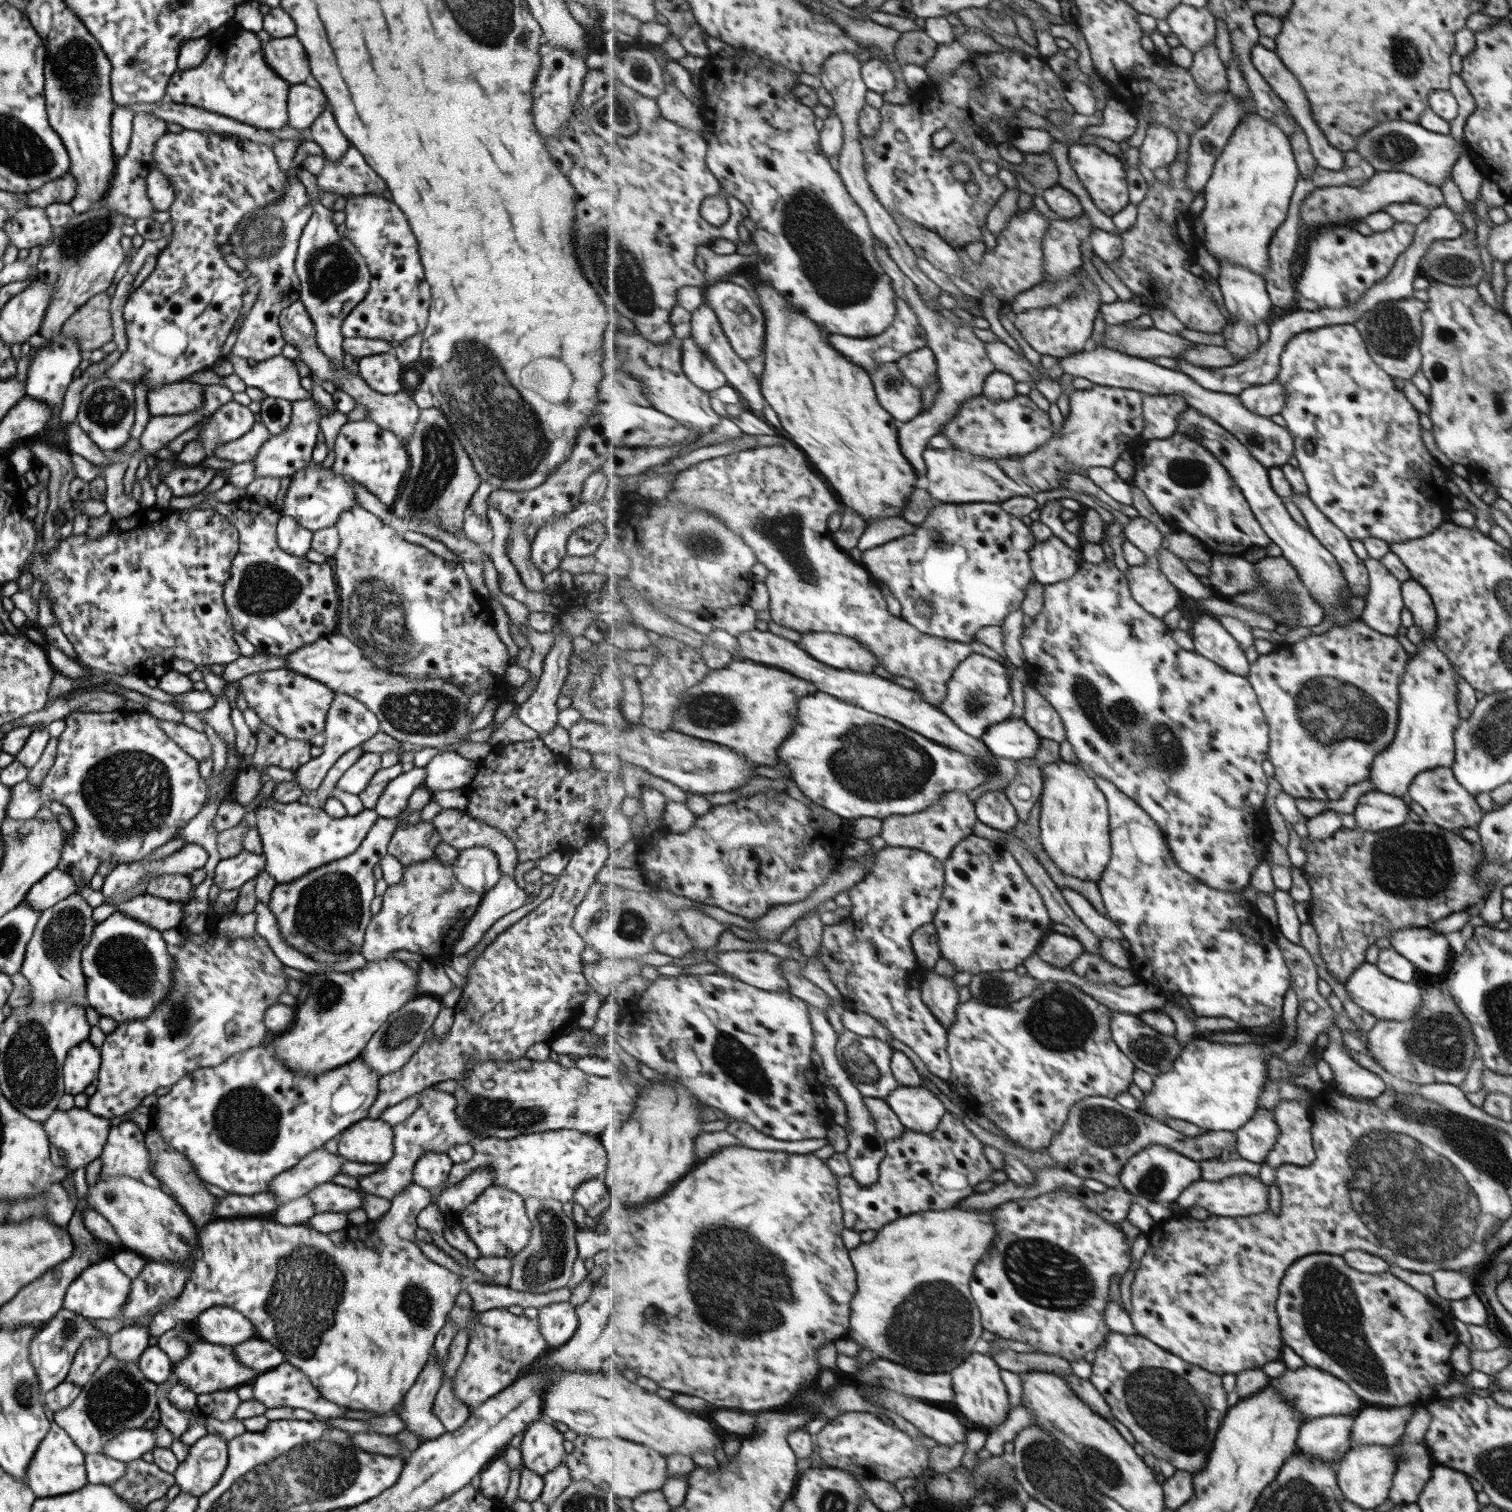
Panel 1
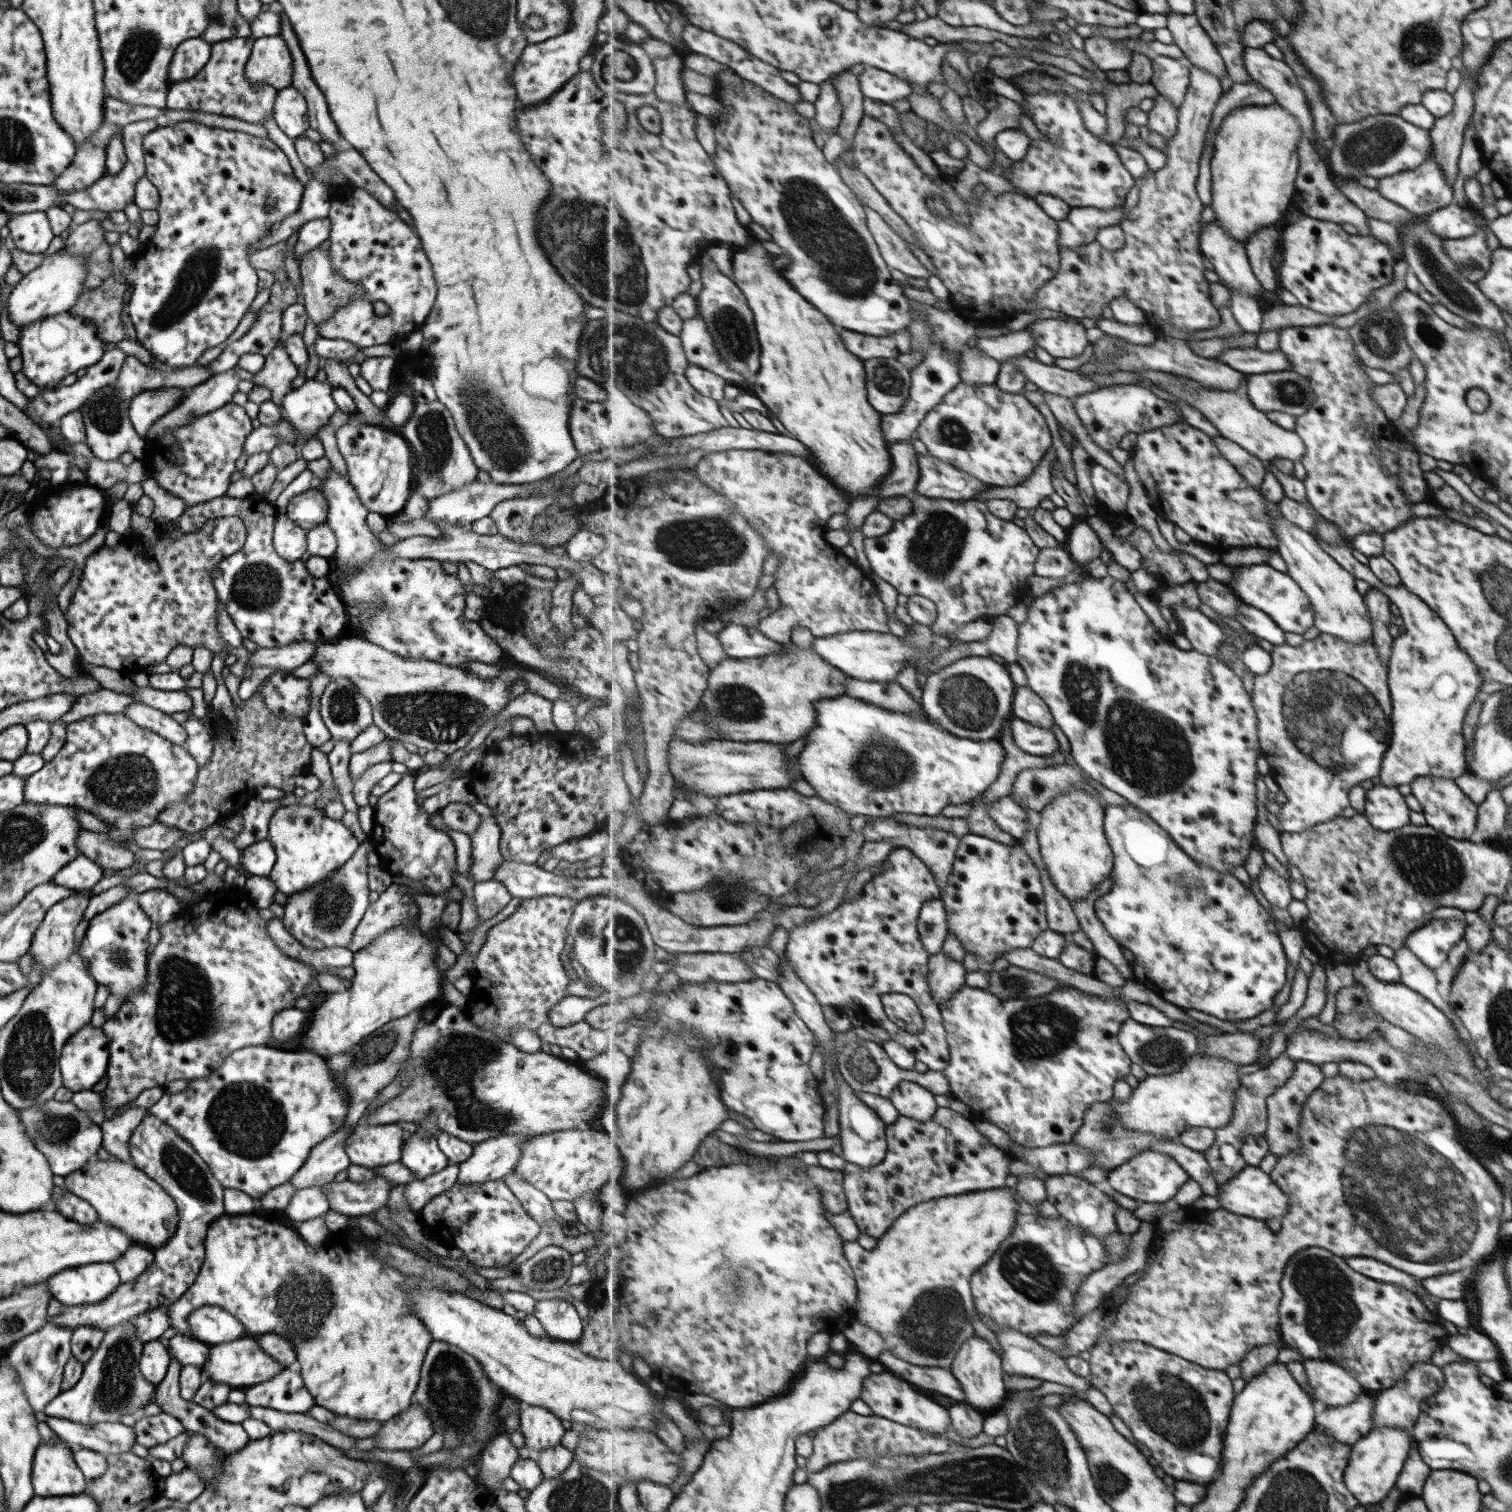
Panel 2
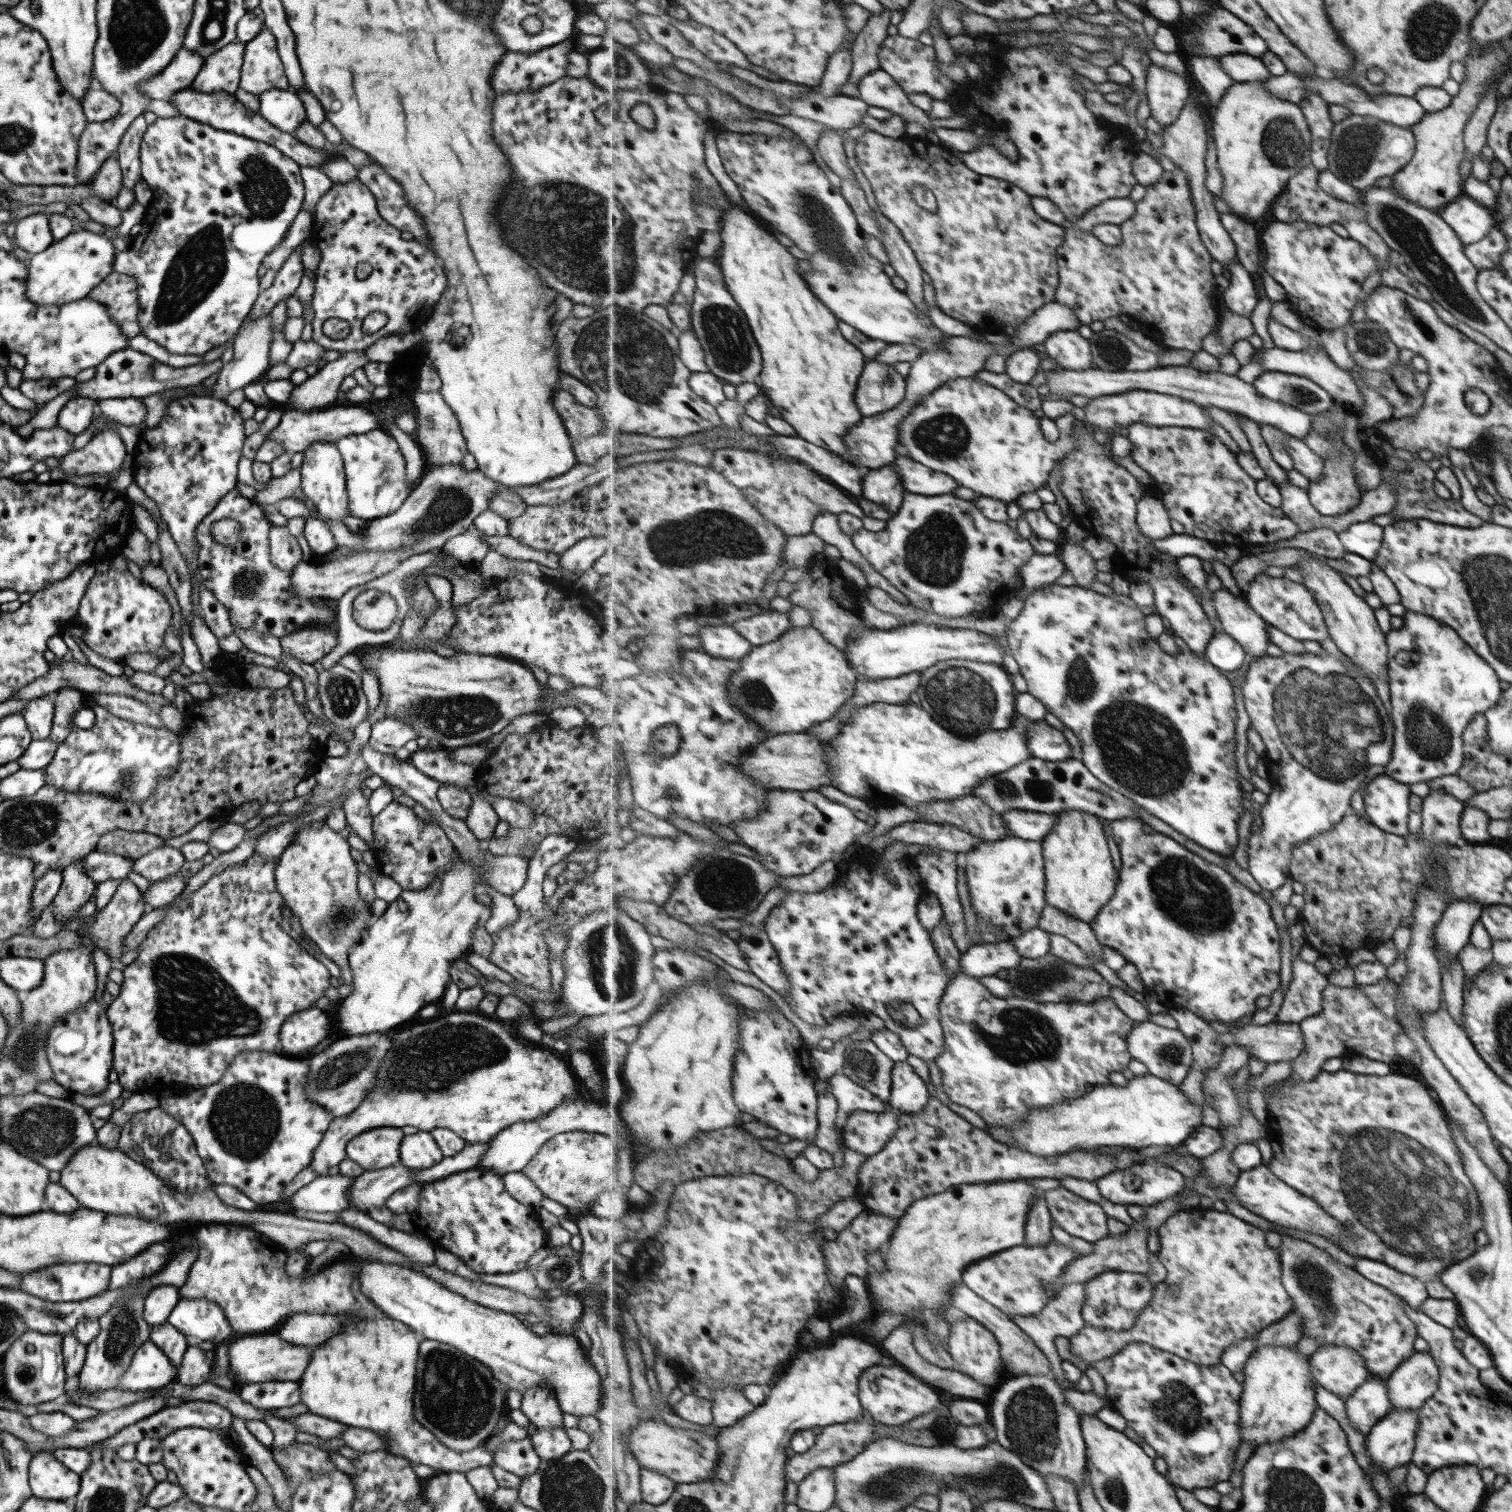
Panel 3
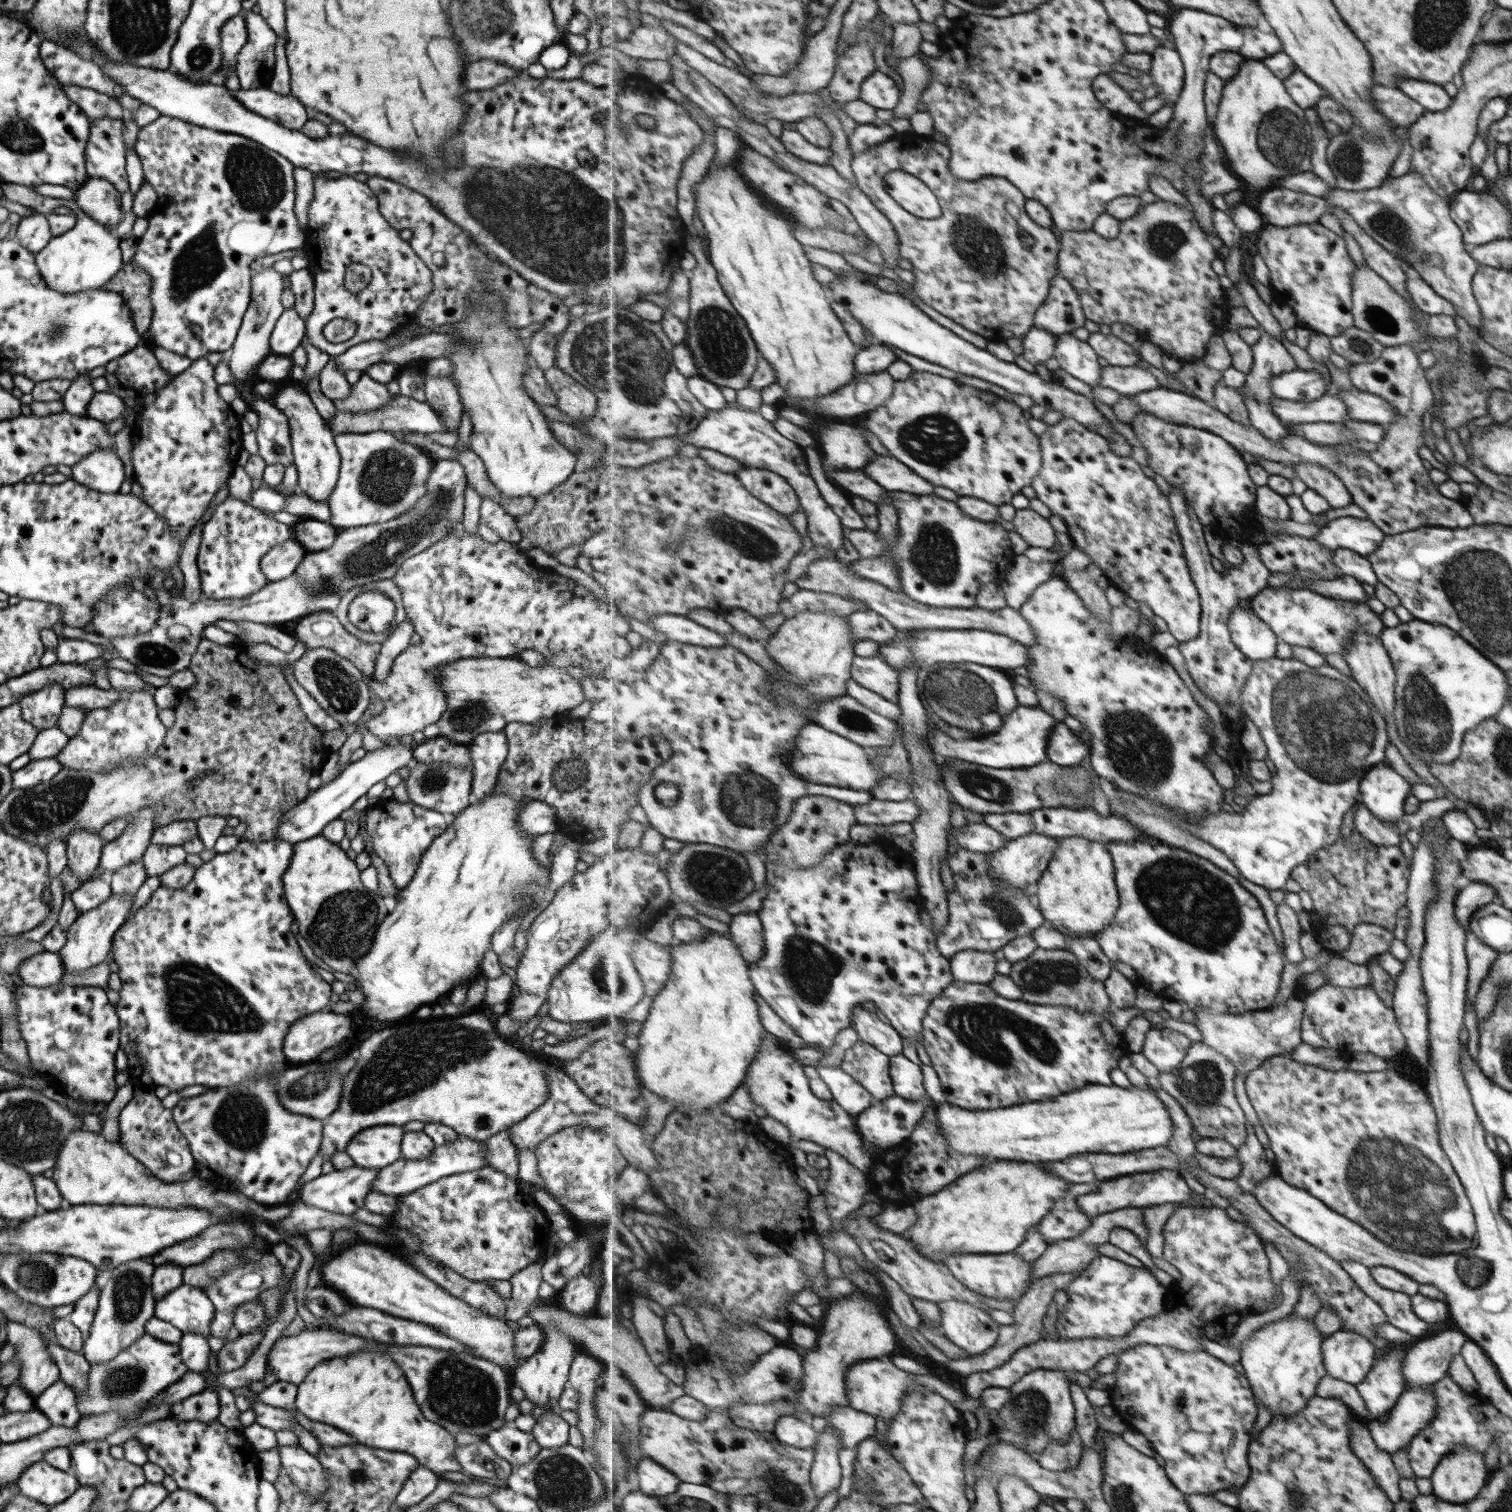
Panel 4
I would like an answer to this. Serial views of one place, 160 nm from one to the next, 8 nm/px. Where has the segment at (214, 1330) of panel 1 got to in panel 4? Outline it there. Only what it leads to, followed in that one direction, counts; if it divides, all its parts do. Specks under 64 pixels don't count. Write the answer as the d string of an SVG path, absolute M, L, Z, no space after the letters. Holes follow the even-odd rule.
M179 1284L169 1294L154 1301L154 1317L183 1332L210 1336L213 1303L198 1288Z

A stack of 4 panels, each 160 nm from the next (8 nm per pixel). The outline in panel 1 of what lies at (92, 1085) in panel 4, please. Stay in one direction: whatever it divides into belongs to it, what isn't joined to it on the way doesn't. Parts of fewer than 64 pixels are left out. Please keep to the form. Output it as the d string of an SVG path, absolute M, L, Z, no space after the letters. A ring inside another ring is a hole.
M88 1039L79 1042L67 1051L62 1064L62 1083L64 1093L76 1095L91 1084L100 1065L100 1052Z

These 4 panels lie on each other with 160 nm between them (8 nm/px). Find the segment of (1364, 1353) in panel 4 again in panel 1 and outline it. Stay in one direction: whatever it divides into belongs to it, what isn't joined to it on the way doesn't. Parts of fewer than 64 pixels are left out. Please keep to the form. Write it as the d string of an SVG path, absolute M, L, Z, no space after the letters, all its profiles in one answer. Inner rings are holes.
M1304 1365L1297 1370L1286 1369L1279 1378L1270 1378L1269 1386L1279 1388L1283 1399L1290 1400L1290 1406L1293 1406L1294 1410L1299 1410L1297 1415L1303 1417L1305 1421L1330 1415L1351 1415L1364 1407L1358 1394L1348 1384L1343 1383L1343 1380L1330 1372L1321 1371L1317 1367Z

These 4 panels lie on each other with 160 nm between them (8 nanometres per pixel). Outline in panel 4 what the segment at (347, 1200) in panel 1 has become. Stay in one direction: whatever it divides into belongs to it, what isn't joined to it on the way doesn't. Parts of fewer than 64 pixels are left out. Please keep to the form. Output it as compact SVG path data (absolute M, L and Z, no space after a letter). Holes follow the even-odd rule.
M459 1136L453 1142L447 1142L443 1146L434 1146L431 1155L423 1160L405 1160L401 1158L382 1169L378 1169L375 1178L372 1180L370 1190L397 1198L401 1194L407 1194L422 1186L431 1184L441 1177L469 1172L485 1166L488 1166L488 1164L486 1164L482 1141Z

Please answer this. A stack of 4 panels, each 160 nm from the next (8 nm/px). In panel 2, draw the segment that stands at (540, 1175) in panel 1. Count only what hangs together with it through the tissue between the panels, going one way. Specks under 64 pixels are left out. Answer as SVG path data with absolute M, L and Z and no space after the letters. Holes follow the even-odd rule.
M589 1126L532 1135L522 1144L521 1158L511 1172L540 1190L550 1201L572 1202L578 1196L597 1193L603 1185L617 1182L625 1169L617 1138L615 1146L611 1146L611 1138L605 1138L605 1134L608 1133L597 1126ZM449 1164L439 1172L422 1178L413 1178L411 1182L404 1185L404 1195L409 1208L415 1211L421 1210L434 1196L441 1194L444 1190L449 1190L456 1183L458 1175L457 1164Z

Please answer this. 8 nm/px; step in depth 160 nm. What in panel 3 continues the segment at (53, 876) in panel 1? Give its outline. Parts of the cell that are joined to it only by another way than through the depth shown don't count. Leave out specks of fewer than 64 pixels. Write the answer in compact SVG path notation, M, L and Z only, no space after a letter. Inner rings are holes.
M94 849L82 858L85 875L96 884L109 880L125 880L127 874L133 870L133 860Z

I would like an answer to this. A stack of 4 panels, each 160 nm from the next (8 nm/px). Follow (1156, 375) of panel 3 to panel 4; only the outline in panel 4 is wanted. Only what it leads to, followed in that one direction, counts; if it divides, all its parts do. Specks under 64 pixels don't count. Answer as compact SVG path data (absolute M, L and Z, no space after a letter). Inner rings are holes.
M1108 365L1102 370L1100 386L1113 389L1120 396L1139 395L1161 387L1159 378L1147 368ZM1324 393L1312 402L1292 402L1273 398L1273 412L1283 427L1317 422L1341 423L1348 419L1347 406L1342 396Z

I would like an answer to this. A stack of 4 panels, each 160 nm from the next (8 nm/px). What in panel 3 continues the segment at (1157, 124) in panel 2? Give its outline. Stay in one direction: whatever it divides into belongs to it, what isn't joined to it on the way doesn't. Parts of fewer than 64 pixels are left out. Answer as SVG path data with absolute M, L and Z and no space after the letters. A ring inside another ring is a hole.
M1151 64L1146 84L1151 116L1164 130L1178 119L1188 103L1191 96L1189 82L1183 74Z

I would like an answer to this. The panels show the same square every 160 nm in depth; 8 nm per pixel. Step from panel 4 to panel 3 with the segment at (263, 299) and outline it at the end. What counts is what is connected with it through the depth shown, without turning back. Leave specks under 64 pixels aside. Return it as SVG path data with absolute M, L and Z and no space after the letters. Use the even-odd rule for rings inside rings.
M270 313L252 318L247 316L242 322L239 331L234 335L233 357L227 363L222 363L220 371L217 373L215 383L210 386L211 396L217 401L222 401L224 396L234 390L243 389L246 384L255 381L261 376L268 366L268 350L271 342L272 324L270 323Z

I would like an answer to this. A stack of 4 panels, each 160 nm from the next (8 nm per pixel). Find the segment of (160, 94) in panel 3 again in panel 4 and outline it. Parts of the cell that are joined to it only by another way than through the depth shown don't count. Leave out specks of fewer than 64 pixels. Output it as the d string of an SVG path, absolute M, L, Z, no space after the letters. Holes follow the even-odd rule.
M41 39L38 52L43 67L62 85L90 88L108 97L124 93L94 62L79 58L65 47Z

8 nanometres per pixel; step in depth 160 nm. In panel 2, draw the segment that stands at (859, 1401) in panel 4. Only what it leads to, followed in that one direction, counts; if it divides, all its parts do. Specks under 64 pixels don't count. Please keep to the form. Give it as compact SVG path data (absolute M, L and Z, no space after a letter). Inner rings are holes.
M883 1371L871 1374L863 1384L862 1401L872 1410L873 1415L893 1419L904 1426L917 1427L935 1435L945 1434L949 1425L952 1425L950 1410L931 1400L925 1392L919 1390L914 1384L899 1378L891 1372Z

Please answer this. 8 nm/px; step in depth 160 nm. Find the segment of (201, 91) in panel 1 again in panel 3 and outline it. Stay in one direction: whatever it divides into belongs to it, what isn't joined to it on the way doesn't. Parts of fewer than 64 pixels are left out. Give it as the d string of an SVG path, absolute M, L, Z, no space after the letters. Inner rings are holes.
M233 40L205 58L190 87L207 94L216 90L234 94L238 89L243 46L241 42Z

